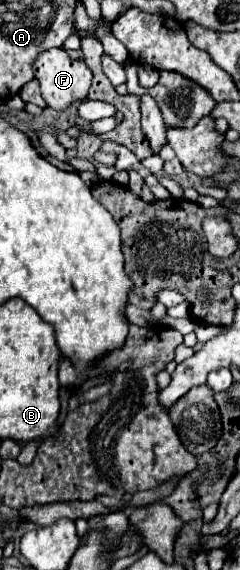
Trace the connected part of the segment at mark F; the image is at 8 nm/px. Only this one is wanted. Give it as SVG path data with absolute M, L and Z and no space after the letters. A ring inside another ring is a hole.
M64 49L44 51L34 63L34 75L42 87L42 97L46 105L56 111L66 111L74 101L86 99L90 83L92 83L92 71L86 67L86 63L70 59Z

